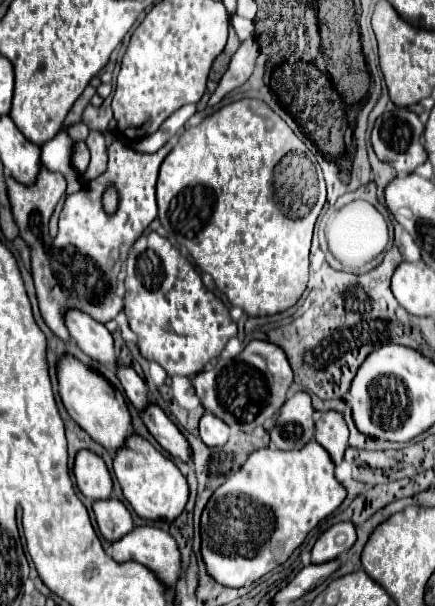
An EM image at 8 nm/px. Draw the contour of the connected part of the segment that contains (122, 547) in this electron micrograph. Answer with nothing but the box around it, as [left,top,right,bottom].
[112,527,182,589]

